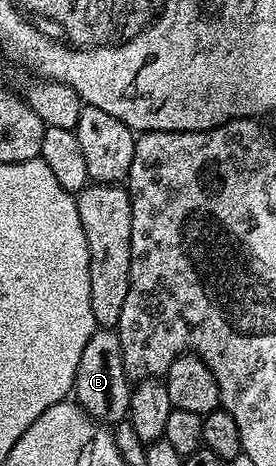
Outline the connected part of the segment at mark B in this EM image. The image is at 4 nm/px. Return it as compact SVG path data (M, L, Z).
M99 327L88 338L84 354L80 354L80 366L76 366L76 378L72 389L73 399L94 421L103 426L117 426L129 417L132 381L126 374L124 354L120 350L120 338L114 328Z

